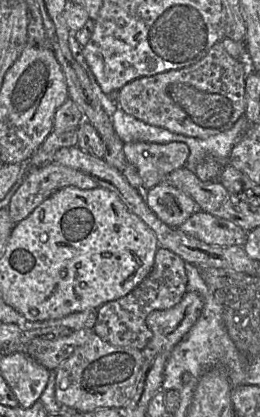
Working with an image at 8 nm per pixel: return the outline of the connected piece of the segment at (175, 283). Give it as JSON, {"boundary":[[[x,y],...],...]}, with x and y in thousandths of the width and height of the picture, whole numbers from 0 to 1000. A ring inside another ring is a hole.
{"boundary":[[[612,592],[569,662],[488,707],[373,741],[377,758],[358,791],[427,827],[550,839],[588,803],[562,777],[565,758],[588,746],[642,743],[681,731],[719,700],[715,686],[712,626],[669,604]]]}

